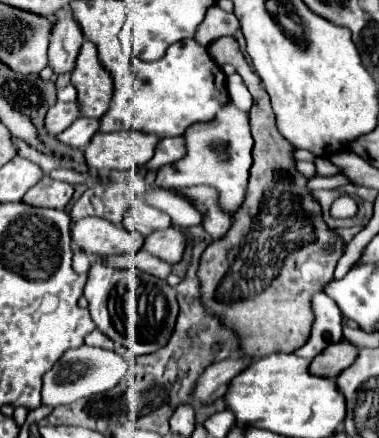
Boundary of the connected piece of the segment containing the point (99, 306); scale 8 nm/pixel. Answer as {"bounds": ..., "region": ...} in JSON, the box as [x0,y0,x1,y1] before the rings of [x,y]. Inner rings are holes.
{"bounds":[84,256,138,348],"region":[[[96,256],[96,260],[92,262],[90,270],[88,270],[88,280],[84,286],[84,296],[88,300],[88,310],[90,316],[96,324],[96,328],[100,332],[104,332],[114,344],[124,344],[128,348],[132,348],[130,344],[136,342],[136,326],[138,326],[138,302],[136,302],[136,286],[138,286],[138,278],[136,278],[136,270],[118,270],[118,268],[110,268],[106,266],[102,256]]]}

